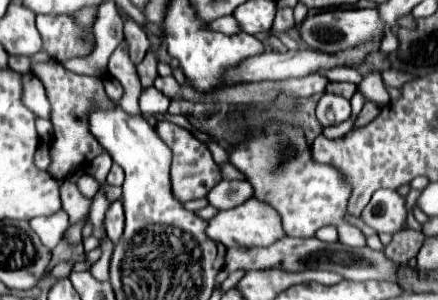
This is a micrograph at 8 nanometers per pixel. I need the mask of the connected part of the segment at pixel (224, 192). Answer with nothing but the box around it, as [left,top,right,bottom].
[206,179,252,209]

